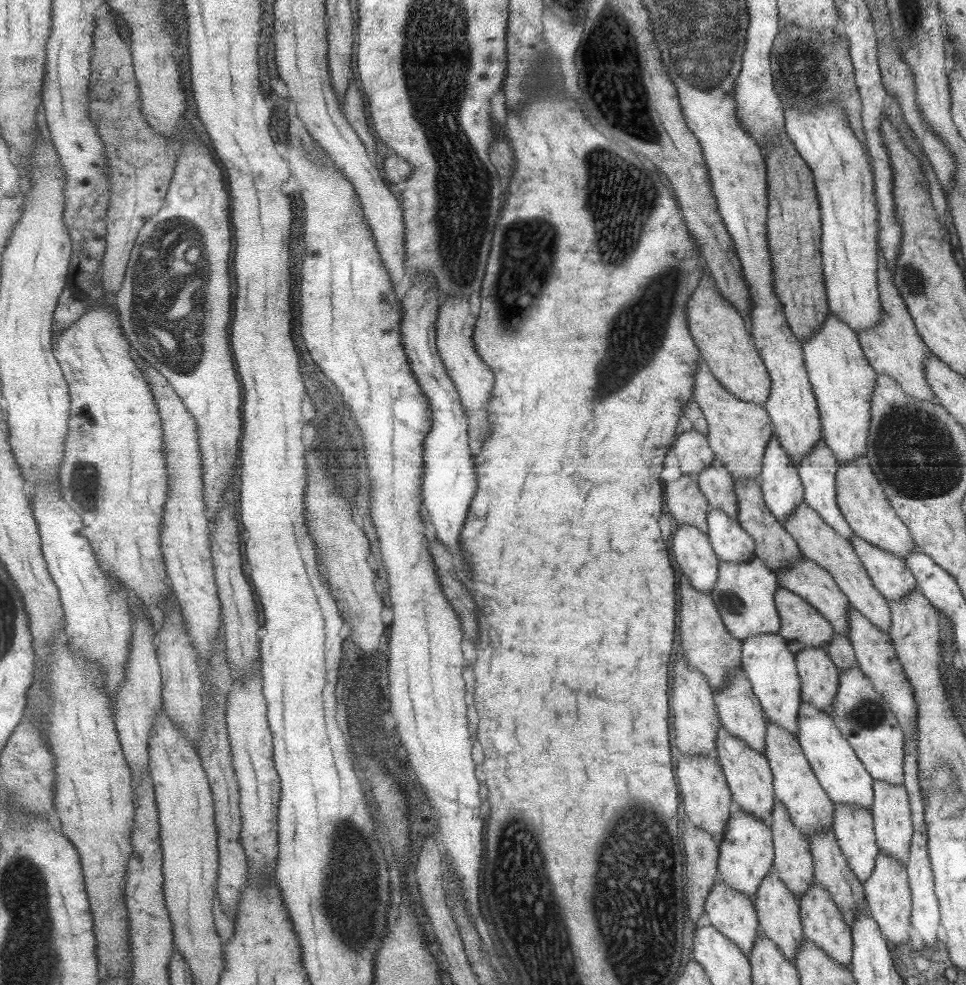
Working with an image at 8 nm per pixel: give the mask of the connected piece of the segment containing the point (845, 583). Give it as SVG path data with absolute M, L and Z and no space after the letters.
M805 500L800 502L796 511L782 524L784 529L796 540L800 553L818 563L818 566L832 575L832 579L848 597L850 604L872 624L875 624L876 628L888 633L890 624L892 624L888 599L873 586L873 581L856 555L851 542L842 539L828 524L825 524L824 520L821 520L820 516L806 504Z

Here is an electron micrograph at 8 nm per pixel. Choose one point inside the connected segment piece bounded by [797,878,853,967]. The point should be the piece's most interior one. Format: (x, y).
(823, 922)

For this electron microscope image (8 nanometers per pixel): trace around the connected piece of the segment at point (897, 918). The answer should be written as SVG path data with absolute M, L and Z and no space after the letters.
M880 850L880 854L876 856L874 870L863 885L870 917L878 923L880 932L886 936L890 945L900 946L909 942L912 900L907 868L902 866L894 856L888 856L886 852Z

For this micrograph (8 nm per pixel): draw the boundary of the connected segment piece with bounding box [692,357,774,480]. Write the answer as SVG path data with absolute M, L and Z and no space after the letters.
M698 358L698 372L694 376L693 399L700 406L708 423L707 439L716 459L736 478L759 479L766 444L774 435L774 424L763 405L744 402L730 394L710 372L703 358Z

